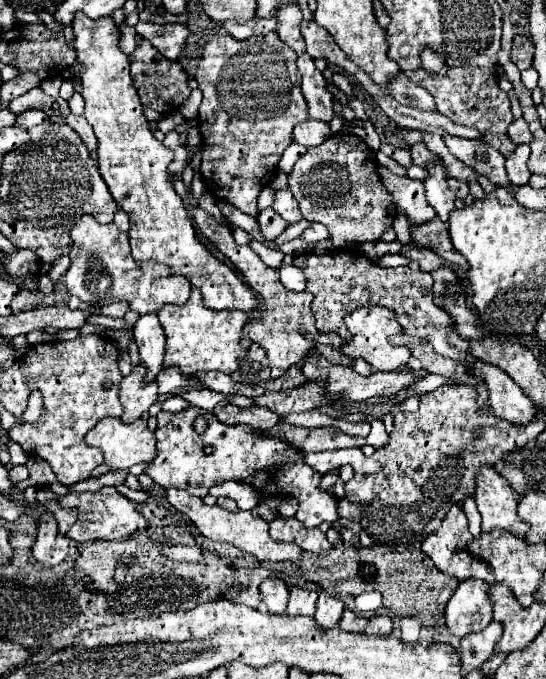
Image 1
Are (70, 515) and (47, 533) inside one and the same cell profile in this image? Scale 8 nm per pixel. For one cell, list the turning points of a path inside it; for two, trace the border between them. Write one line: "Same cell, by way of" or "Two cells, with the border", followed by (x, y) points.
Two cells, with the border (54, 514), (55, 519), (58, 523), (58, 530), (60, 531), (60, 534), (66, 535)

